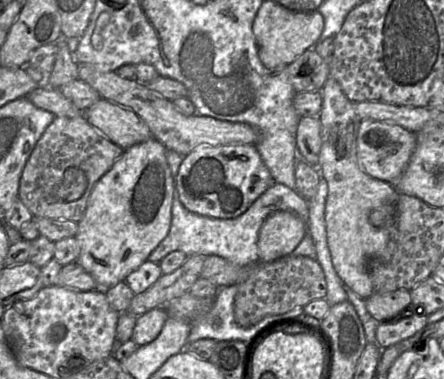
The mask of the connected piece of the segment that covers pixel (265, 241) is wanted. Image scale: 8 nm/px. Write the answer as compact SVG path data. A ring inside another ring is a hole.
M272 213L259 231L258 263L269 263L291 255L307 234L306 223L295 213Z

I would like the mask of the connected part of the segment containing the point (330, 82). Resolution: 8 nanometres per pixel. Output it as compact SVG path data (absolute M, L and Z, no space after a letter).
M329 76L321 94L323 104L318 119L322 145L317 169L328 184L325 206L327 244L339 278L359 297L366 299L374 293L367 263L384 250L390 240L390 231L373 226L369 215L383 205L395 205L399 192L390 183L374 179L360 169L356 138L361 120L355 112L354 103L348 100L339 83Z

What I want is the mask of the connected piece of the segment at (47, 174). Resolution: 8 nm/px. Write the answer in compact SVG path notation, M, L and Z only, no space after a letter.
M84 115L55 117L36 143L22 171L18 199L34 218L79 223L96 183L124 150L96 131Z

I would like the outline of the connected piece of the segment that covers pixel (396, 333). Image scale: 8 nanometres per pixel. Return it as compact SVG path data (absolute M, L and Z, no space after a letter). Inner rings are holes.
M410 306L403 313L397 315L391 322L380 323L376 329L376 343L382 349L392 346L402 340L413 336L418 331L422 330L427 324L427 315L422 312L422 307Z

